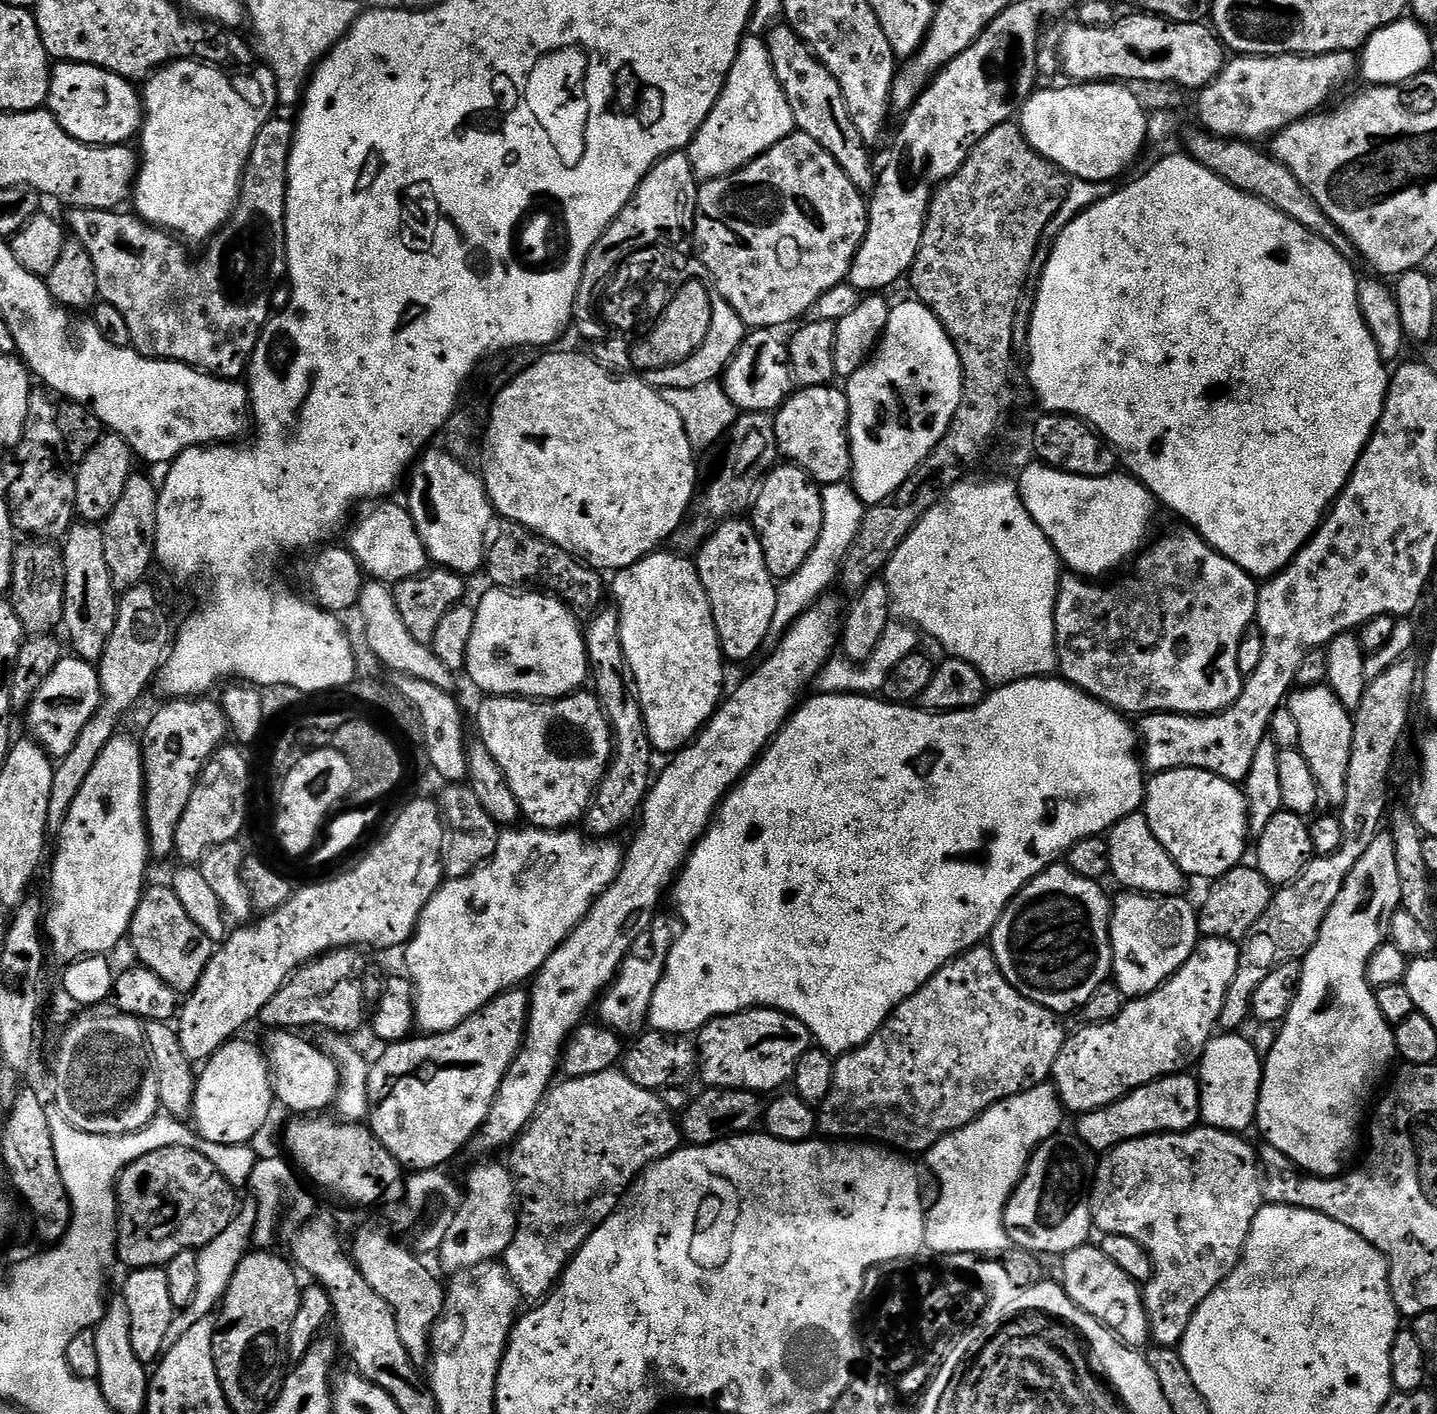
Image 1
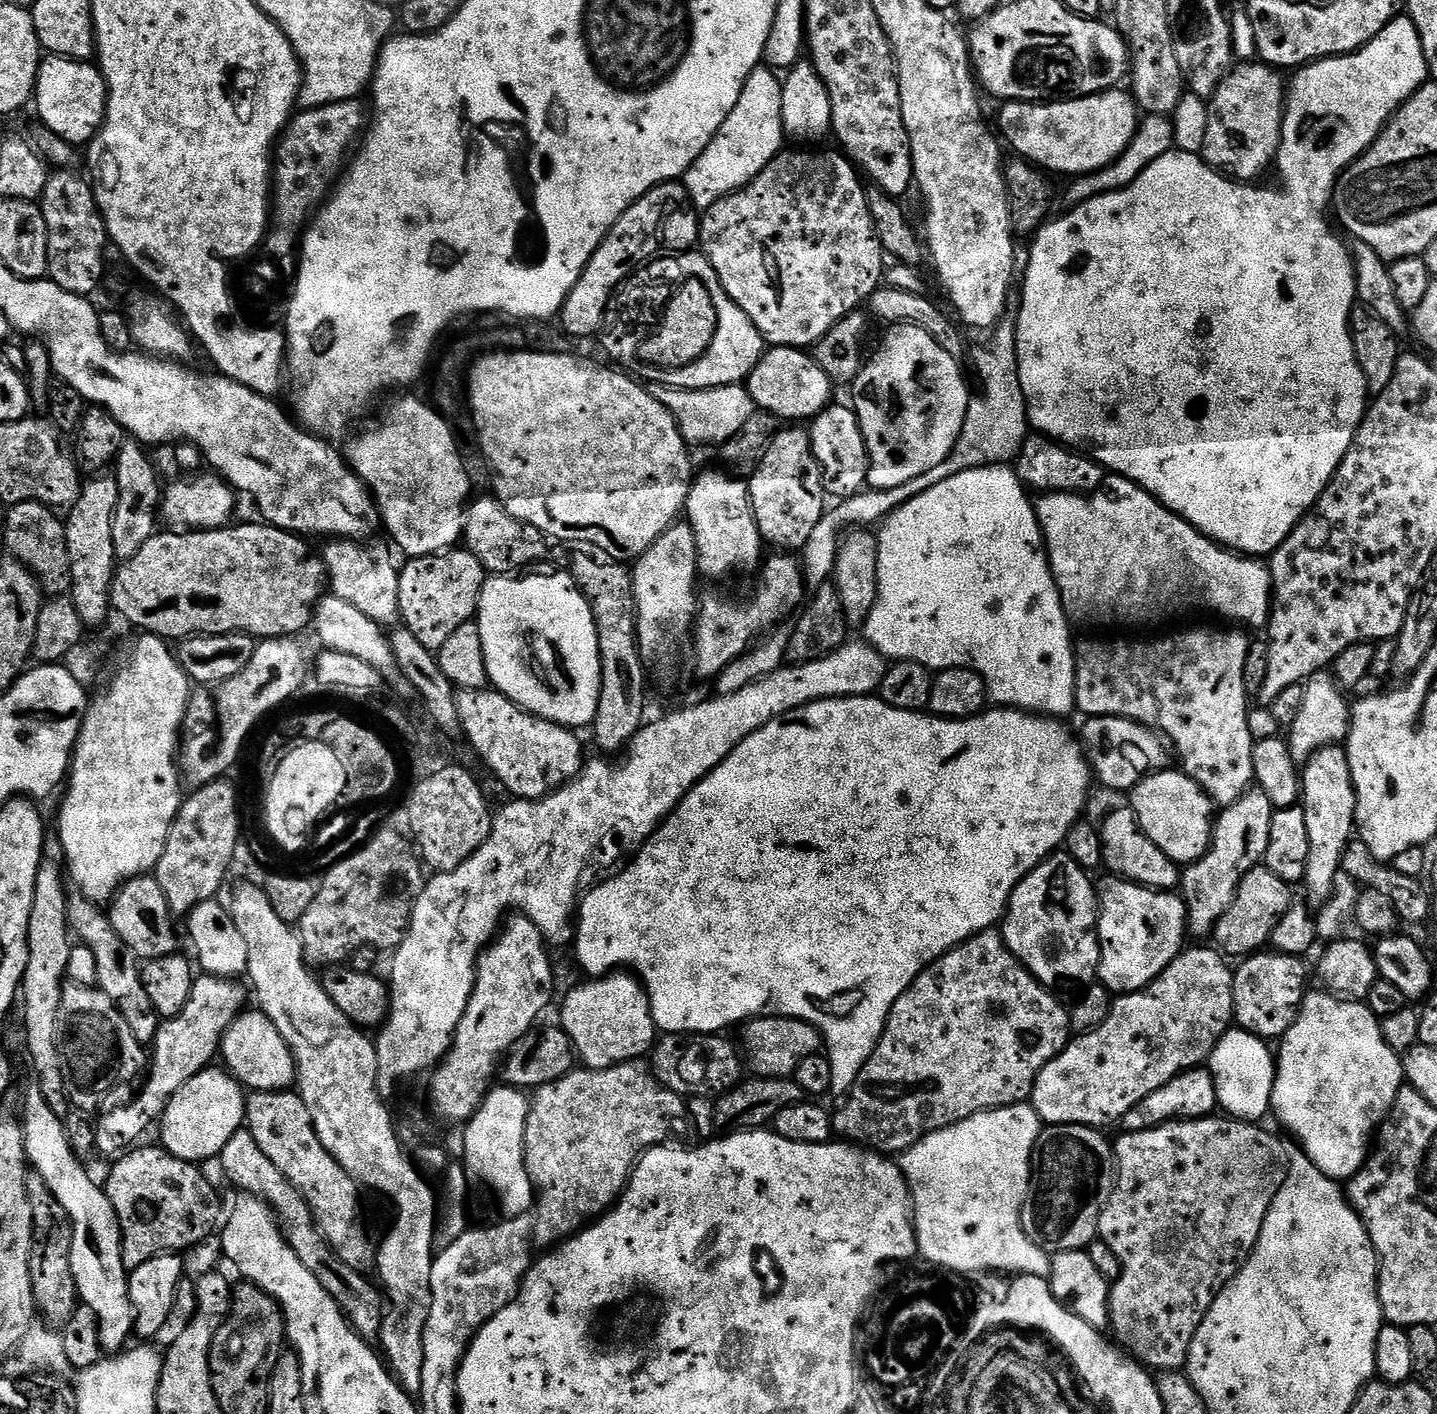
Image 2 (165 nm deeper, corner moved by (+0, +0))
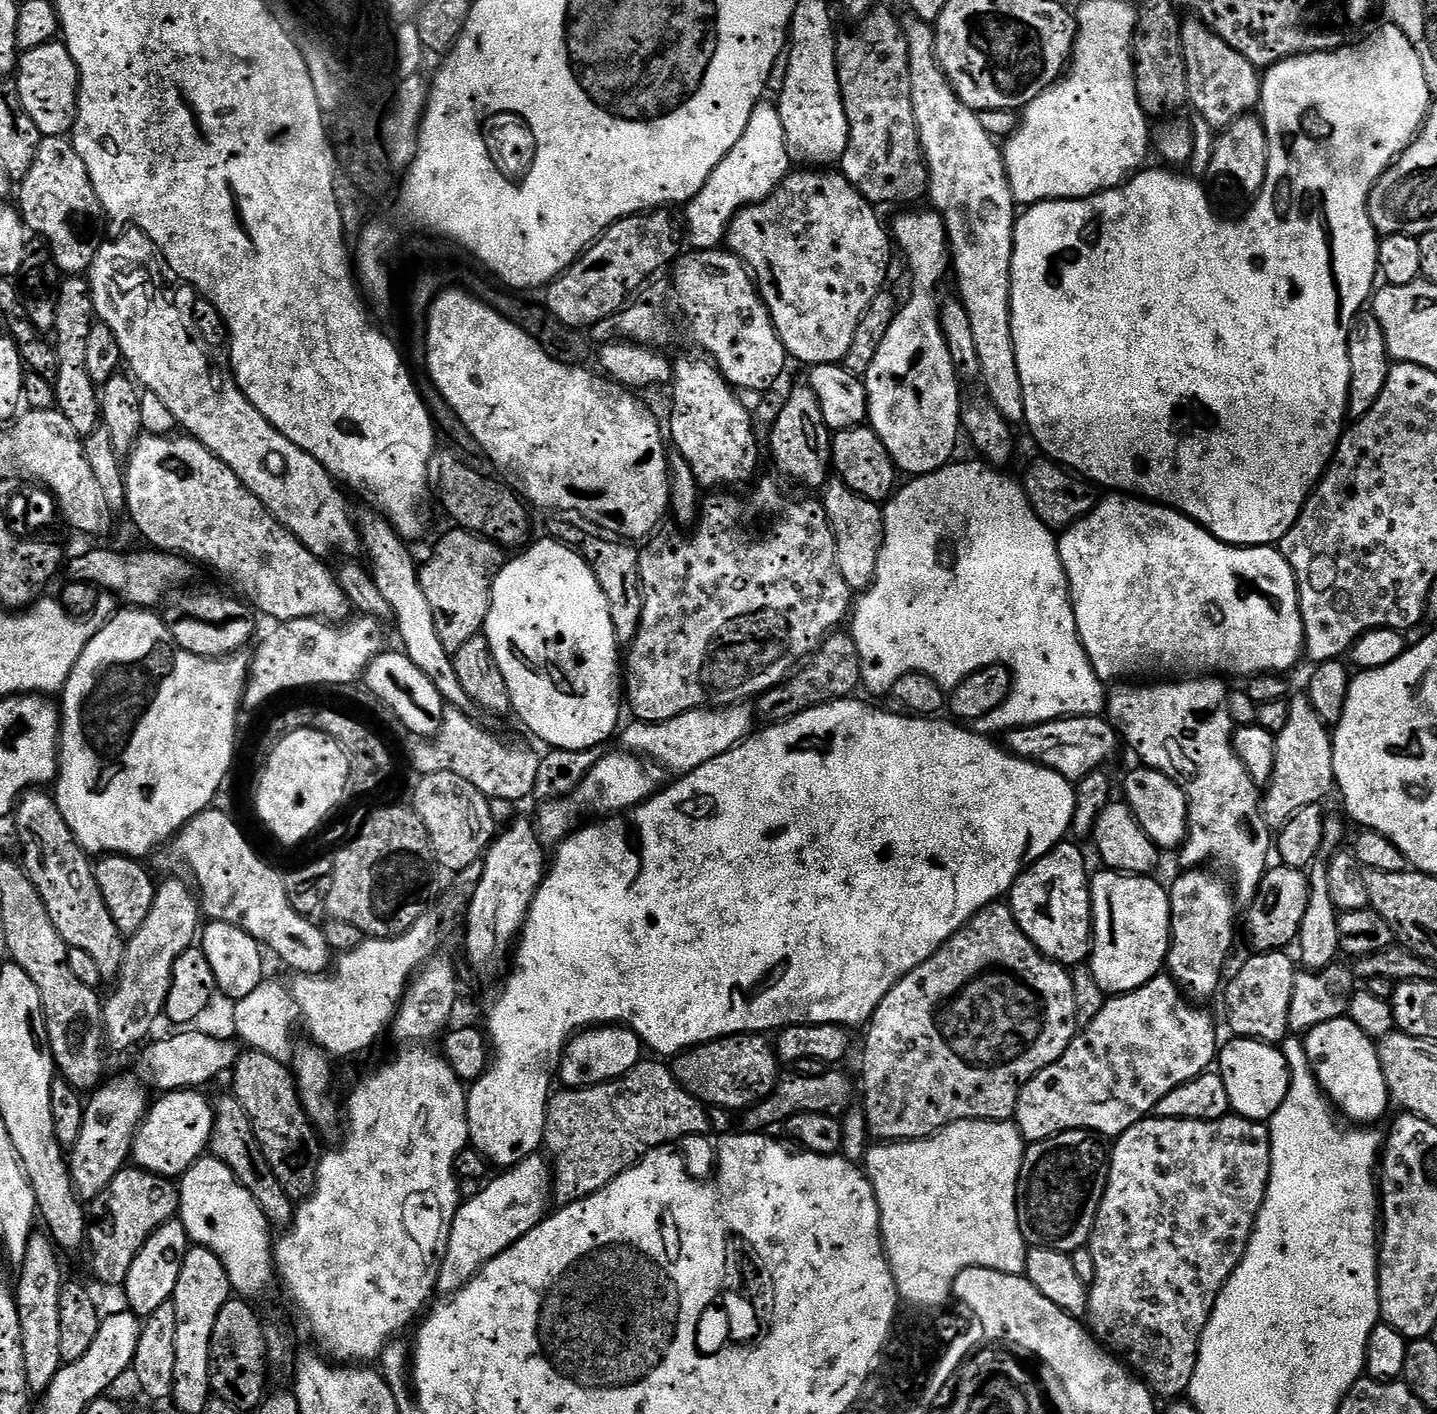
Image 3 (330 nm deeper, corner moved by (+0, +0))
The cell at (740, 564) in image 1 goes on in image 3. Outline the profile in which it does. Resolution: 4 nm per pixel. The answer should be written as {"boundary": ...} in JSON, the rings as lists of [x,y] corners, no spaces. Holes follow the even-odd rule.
{"boundary":[[[688,356],[685,360],[675,361],[674,379],[670,384],[670,390],[672,390],[672,417],[669,418],[668,424],[666,420],[666,428],[670,433],[671,443],[672,440],[676,443],[675,451],[682,458],[686,458],[686,462],[690,462],[690,470],[694,470],[694,478],[700,483],[701,489],[724,488],[727,484],[744,484],[752,475],[754,475],[753,477],[757,475],[756,467],[760,464],[760,448],[756,445],[756,443],[758,443],[756,431],[752,429],[752,414],[743,408],[739,395],[734,391],[732,385],[725,380],[724,375],[716,369],[716,366],[712,363],[711,359],[703,359],[704,360],[695,360],[694,357]]]}

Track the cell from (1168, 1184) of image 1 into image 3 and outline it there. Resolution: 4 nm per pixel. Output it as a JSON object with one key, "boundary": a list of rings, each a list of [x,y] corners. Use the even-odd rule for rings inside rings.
{"boundary":[[[1229,1114],[1218,1118],[1217,1120],[1165,1120],[1163,1118],[1145,1118],[1140,1120],[1134,1126],[1130,1126],[1130,1130],[1126,1130],[1122,1135],[1115,1137],[1114,1143],[1110,1148],[1110,1159],[1108,1162],[1108,1185],[1104,1188],[1104,1197],[1100,1203],[1100,1209],[1096,1215],[1096,1221],[1092,1227],[1092,1239],[1088,1241],[1087,1248],[1094,1256],[1094,1278],[1090,1285],[1088,1293],[1088,1311],[1086,1316],[1086,1324],[1093,1336],[1104,1345],[1105,1349],[1111,1351],[1112,1355],[1119,1358],[1135,1375],[1139,1376],[1157,1397],[1172,1396],[1168,1398],[1180,1398],[1185,1395],[1190,1386],[1190,1378],[1194,1374],[1194,1366],[1196,1365],[1196,1355],[1200,1349],[1200,1339],[1204,1333],[1204,1328],[1208,1325],[1210,1314],[1216,1305],[1216,1296],[1224,1288],[1225,1282],[1230,1278],[1230,1274],[1234,1274],[1234,1270],[1239,1266],[1240,1260],[1244,1257],[1244,1252],[1248,1248],[1248,1243],[1252,1237],[1252,1231],[1256,1226],[1264,1199],[1266,1198],[1266,1190],[1268,1189],[1268,1179],[1270,1178],[1270,1166],[1272,1165],[1272,1147],[1270,1146],[1270,1138],[1268,1137],[1267,1123],[1258,1120],[1247,1120],[1245,1116]]]}

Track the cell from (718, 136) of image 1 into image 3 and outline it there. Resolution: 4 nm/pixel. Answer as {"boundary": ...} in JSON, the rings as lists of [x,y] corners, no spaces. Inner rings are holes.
{"boundary":[[[761,102],[754,106],[750,114],[750,122],[746,122],[746,130],[742,130],[742,138],[734,142],[734,150],[714,166],[714,174],[706,178],[706,186],[698,190],[693,200],[688,201],[682,212],[682,220],[686,225],[686,240],[696,250],[716,250],[725,243],[728,227],[743,208],[762,202],[784,180],[790,171],[790,159],[787,152],[786,134],[783,132],[782,118],[775,103]]]}

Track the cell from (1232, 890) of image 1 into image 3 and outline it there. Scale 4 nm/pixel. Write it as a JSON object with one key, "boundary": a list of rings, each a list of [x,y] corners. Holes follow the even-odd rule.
{"boundary":[[[1283,866],[1269,867],[1265,872],[1251,904],[1247,905],[1248,912],[1242,916],[1242,932],[1248,935],[1256,952],[1278,952],[1287,949],[1287,944],[1297,943],[1302,917],[1306,914],[1310,880],[1299,868]]]}

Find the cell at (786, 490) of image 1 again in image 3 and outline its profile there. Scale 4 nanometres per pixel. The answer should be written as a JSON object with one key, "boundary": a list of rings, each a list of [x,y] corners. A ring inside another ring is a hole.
{"boundary":[[[800,382],[792,393],[787,393],[782,414],[778,414],[778,422],[774,422],[772,434],[767,437],[766,444],[772,447],[772,460],[781,472],[781,477],[789,476],[808,488],[820,490],[830,479],[832,438],[833,433],[824,424],[824,415],[814,390],[807,383]]]}

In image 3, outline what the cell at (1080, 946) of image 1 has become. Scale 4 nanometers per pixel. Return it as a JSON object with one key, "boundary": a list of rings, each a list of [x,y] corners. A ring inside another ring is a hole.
{"boundary":[[[1061,842],[1050,849],[1041,860],[1033,860],[1020,873],[1010,893],[1010,907],[1018,926],[1038,946],[1044,956],[1065,966],[1085,963],[1092,951],[1092,890],[1090,887],[1090,871],[1084,865],[1084,856],[1076,844]]]}

